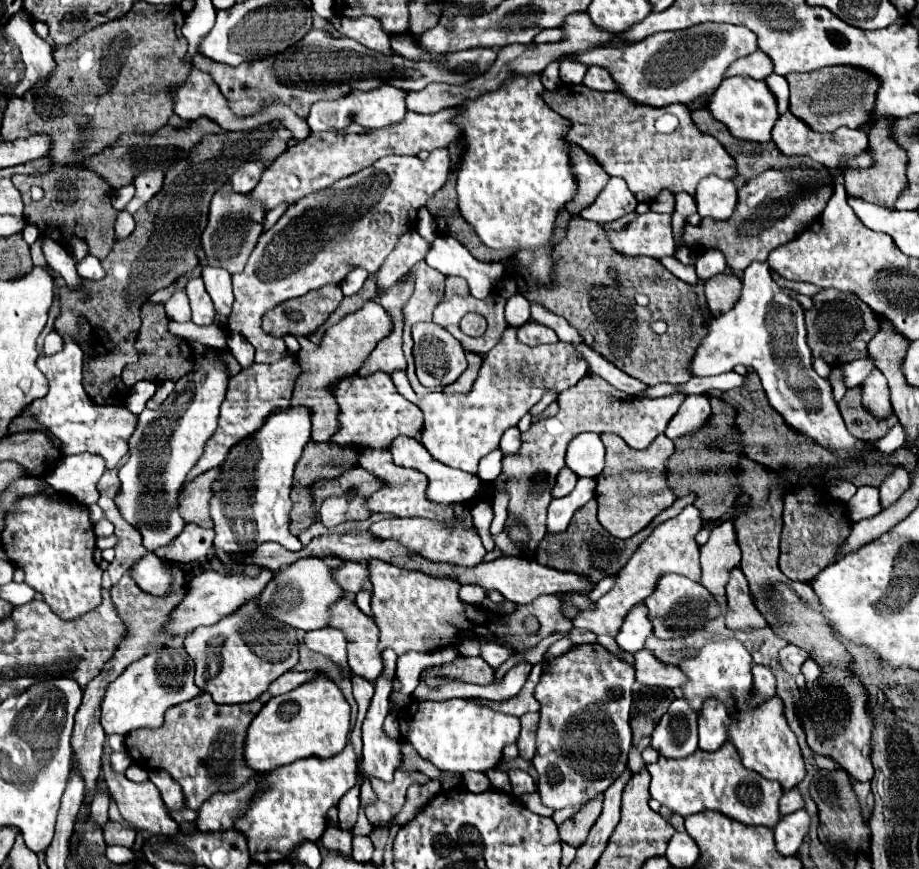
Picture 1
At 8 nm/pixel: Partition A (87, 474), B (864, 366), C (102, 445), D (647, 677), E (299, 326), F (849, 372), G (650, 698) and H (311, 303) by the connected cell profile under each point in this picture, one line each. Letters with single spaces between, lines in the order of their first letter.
A
B F
C
D
E H
G

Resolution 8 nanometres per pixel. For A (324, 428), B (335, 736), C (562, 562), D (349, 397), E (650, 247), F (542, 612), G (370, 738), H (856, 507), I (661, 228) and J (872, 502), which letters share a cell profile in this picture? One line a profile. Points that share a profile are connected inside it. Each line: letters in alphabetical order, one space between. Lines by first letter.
A
B
C
D
E I
F
G
H J

